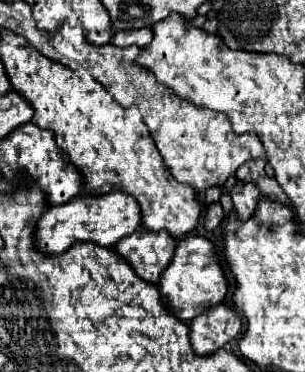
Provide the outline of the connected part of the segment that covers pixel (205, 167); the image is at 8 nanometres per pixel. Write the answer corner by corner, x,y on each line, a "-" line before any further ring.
65,21
55,33
51,33
51,59
59,61
61,65
67,65
71,69
87,69
95,81
99,81
121,107
137,107
143,115
145,125
151,131
151,137
163,157
165,167
169,169
169,173
179,181
179,183
187,183
191,185
195,191
205,191
209,187
221,187
229,175
235,175
235,171
251,159
261,159
265,157
265,149
259,141
259,137
253,131
247,131
243,135
235,135
231,129
231,121
223,115
223,113
215,113
211,109
197,109
195,105
187,103
187,101
179,101
179,97
175,97
175,93
171,93
167,89
167,85
155,81
155,75
147,69
143,69
141,65
137,65
137,55
139,55
139,47
131,45
131,47
115,47
113,43
107,45
93,45
87,41
83,27
81,25
69,25
69,21

